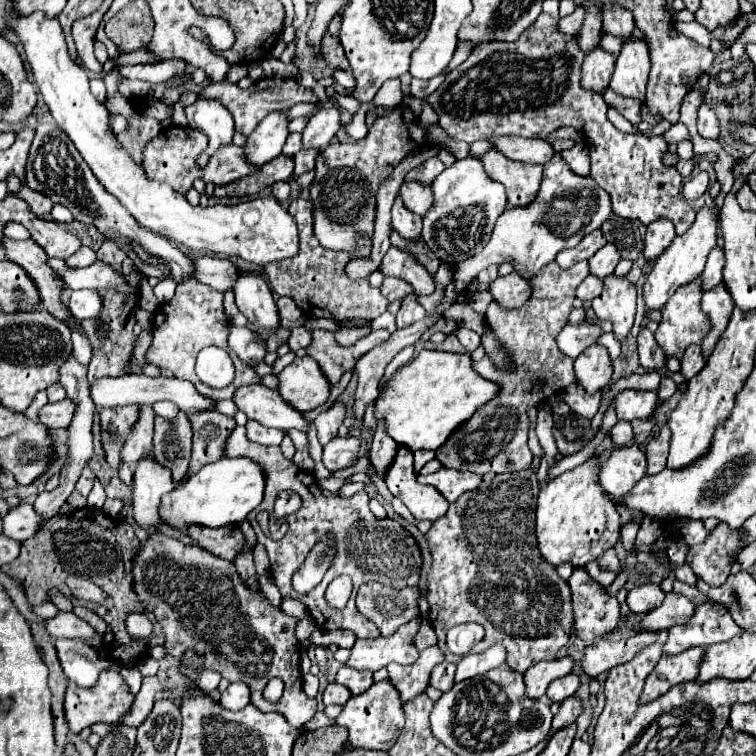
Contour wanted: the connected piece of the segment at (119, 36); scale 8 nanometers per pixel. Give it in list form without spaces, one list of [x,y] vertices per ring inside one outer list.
[[[145,1],[129,3],[123,11],[119,11],[111,21],[105,25],[105,33],[123,49],[135,51],[145,47],[153,35],[153,15]]]

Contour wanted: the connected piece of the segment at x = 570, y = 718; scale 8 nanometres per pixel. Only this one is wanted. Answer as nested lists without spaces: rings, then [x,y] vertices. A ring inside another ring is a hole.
[[[577,697],[565,699],[565,701],[559,705],[559,711],[557,711],[557,713],[555,713],[555,717],[553,717],[551,733],[547,735],[547,739],[551,739],[551,735],[553,735],[553,733],[557,733],[559,729],[563,729],[563,727],[571,725],[571,723],[577,719],[577,715],[579,715],[579,713],[581,713],[581,703],[579,703],[579,699],[577,699]]]

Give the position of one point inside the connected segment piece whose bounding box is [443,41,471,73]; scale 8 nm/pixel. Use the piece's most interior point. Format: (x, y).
(463, 51)

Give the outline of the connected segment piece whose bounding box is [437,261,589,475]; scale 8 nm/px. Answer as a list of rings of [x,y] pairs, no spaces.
[[[555,261],[549,263],[547,267],[543,267],[543,271],[539,271],[539,275],[535,275],[531,279],[533,285],[533,293],[529,297],[529,301],[525,305],[521,305],[519,309],[505,309],[501,307],[497,301],[491,301],[487,307],[487,325],[491,327],[491,331],[497,337],[503,337],[503,349],[507,351],[509,357],[509,369],[499,369],[495,367],[495,363],[489,357],[483,357],[479,363],[475,363],[475,371],[479,371],[485,377],[495,377],[497,383],[503,383],[503,391],[491,401],[487,403],[487,407],[483,407],[483,411],[479,411],[479,415],[473,415],[463,427],[459,427],[459,431],[455,431],[455,435],[451,435],[451,439],[447,439],[447,443],[443,447],[437,449],[437,459],[443,463],[443,467],[447,469],[459,469],[459,471],[475,471],[475,473],[517,473],[521,469],[527,469],[531,465],[531,451],[527,445],[529,439],[529,417],[527,417],[527,409],[529,407],[539,407],[545,399],[549,399],[551,395],[559,393],[561,389],[577,383],[575,379],[575,371],[573,371],[573,359],[563,355],[555,343],[557,335],[561,333],[561,329],[567,323],[567,317],[573,309],[573,299],[575,299],[575,289],[579,287],[579,283],[589,275],[589,261],[579,261],[575,263],[569,271],[561,269]]]

